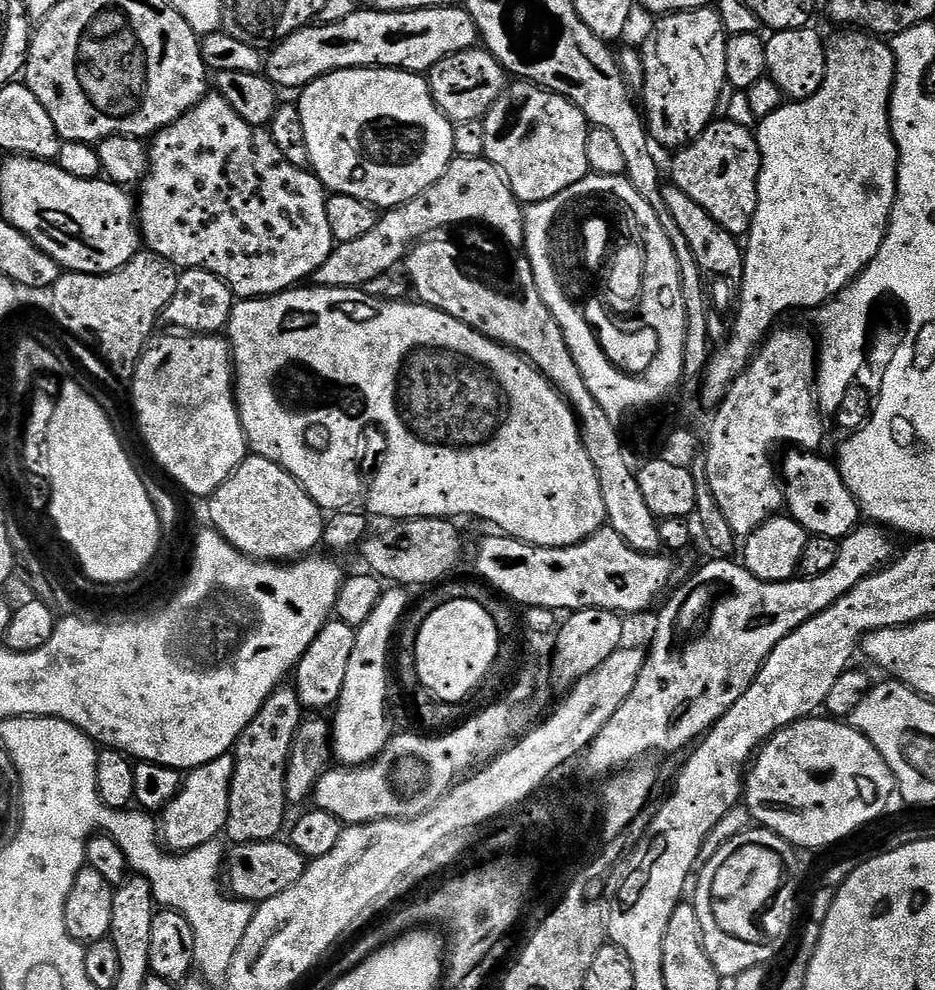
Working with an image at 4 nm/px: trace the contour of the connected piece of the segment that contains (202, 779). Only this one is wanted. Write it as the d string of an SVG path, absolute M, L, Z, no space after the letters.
M231 755L219 756L214 758L214 762L206 762L202 766L191 769L183 777L179 794L162 810L162 817L164 816L164 824L162 820L162 840L173 853L183 854L203 844L211 844L217 839L216 835L219 832L221 835L222 830L227 829L228 811L230 810L228 791L232 785L235 765L235 759Z

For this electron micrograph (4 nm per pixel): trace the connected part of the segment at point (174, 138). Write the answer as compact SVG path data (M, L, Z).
M209 94L204 99L199 100L195 106L193 106L185 116L178 118L168 128L163 128L161 132L156 133L154 139L150 144L150 171L147 176L144 177L142 183L139 185L138 191L140 191L140 200L138 196L138 223L140 226L140 235L143 243L146 245L147 251L158 254L162 258L166 258L177 270L187 270L190 268L201 268L206 270L210 274L214 274L222 282L226 282L226 286L232 291L233 297L240 300L258 300L262 296L273 296L279 292L287 292L289 288L295 288L303 285L304 280L307 278L315 277L318 266L322 266L326 262L326 258L330 258L332 249L334 247L334 241L332 239L332 231L330 230L330 218L326 218L326 206L328 205L329 193L326 191L324 183L319 180L316 173L308 168L299 168L294 166L290 162L286 162L286 158L282 158L282 150L278 150L278 146L274 146L272 141L271 131L255 128L250 126L246 122L242 122L242 118L238 118L238 114L234 114L234 110L230 110L230 102L226 102L226 98L222 98L218 94Z

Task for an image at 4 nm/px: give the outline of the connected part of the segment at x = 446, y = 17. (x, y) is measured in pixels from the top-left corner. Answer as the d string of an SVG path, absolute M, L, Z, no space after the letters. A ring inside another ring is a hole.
M467 7L451 8L411 8L408 12L378 12L375 10L357 10L344 21L333 24L313 22L306 28L299 28L279 44L275 45L266 56L266 75L277 89L296 88L303 90L307 84L322 78L331 72L347 68L400 68L404 72L427 74L438 62L447 56L453 56L478 44L478 33L474 18Z

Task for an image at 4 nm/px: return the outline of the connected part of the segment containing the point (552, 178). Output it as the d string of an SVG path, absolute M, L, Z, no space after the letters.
M516 82L505 88L483 121L486 130L484 156L500 170L521 205L554 198L562 194L562 190L574 186L574 182L589 175L586 140L590 125L582 110L578 110L578 106L574 106L566 97L549 92L546 88L538 88L535 84Z

